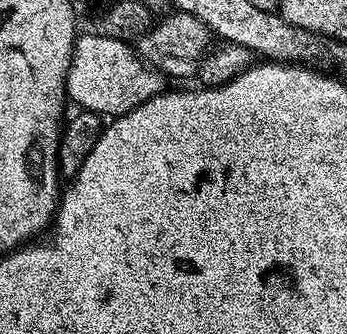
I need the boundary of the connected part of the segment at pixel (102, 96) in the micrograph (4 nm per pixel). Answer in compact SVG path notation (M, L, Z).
M95 32L95 34L80 33L76 37L75 51L71 57L69 72L67 73L67 97L72 103L76 102L76 107L79 110L91 110L100 116L128 114L129 111L136 110L145 100L163 93L164 89L165 75L160 70L154 70L151 66L148 66L126 41L113 39L102 32Z

